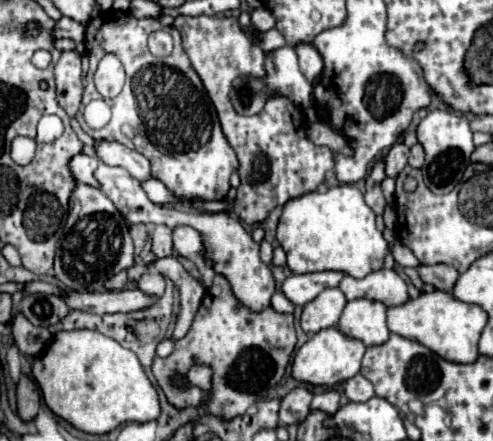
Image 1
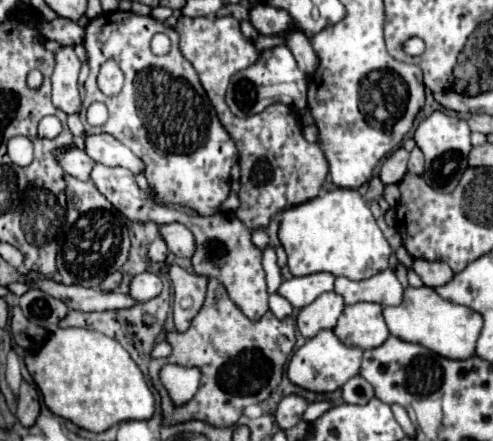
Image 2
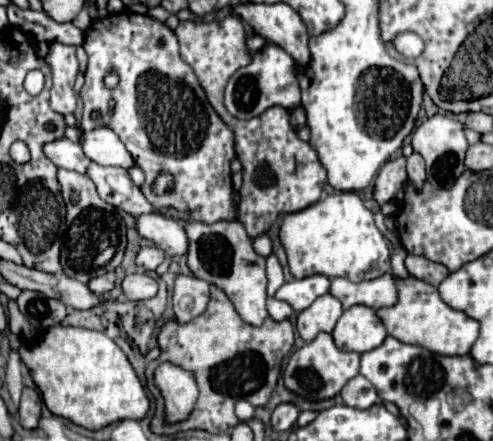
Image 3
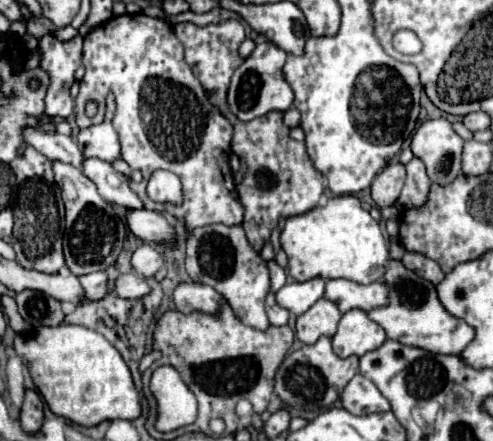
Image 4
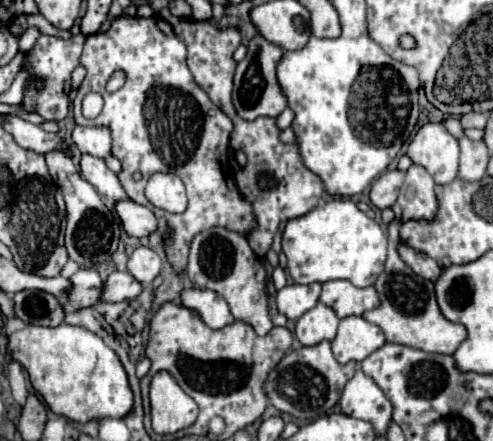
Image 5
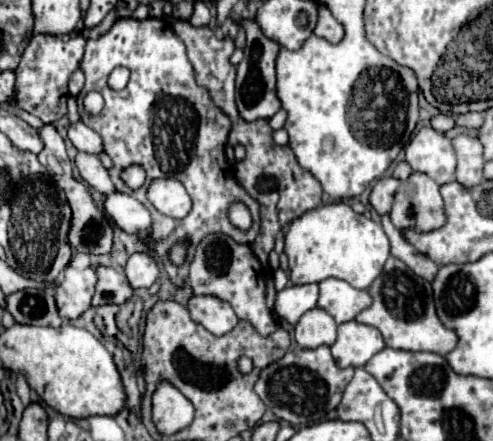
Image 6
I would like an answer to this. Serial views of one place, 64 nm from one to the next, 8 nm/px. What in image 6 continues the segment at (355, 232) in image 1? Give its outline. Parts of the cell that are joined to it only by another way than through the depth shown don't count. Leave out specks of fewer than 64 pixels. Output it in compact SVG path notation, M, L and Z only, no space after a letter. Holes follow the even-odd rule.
M334 202L292 220L284 238L284 252L290 262L290 280L294 284L340 278L354 288L364 290L370 288L376 276L380 276L390 254L390 244L382 224L366 218L364 214L356 214L346 202Z

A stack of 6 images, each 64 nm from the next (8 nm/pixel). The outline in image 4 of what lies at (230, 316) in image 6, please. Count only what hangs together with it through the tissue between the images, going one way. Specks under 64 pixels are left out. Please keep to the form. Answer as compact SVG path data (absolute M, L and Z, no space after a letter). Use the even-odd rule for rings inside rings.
M182 282L174 290L174 304L176 310L182 314L190 314L190 312L214 314L220 306L220 294L208 284Z

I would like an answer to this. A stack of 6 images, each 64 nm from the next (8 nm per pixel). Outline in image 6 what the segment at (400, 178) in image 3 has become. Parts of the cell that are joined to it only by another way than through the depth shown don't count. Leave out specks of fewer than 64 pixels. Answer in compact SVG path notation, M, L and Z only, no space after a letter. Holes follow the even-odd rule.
M384 176L380 178L374 186L372 186L372 192L370 192L370 204L374 206L374 210L378 214L388 214L390 208L392 208L392 202L394 202L394 194L400 186L400 180L394 178L394 176Z

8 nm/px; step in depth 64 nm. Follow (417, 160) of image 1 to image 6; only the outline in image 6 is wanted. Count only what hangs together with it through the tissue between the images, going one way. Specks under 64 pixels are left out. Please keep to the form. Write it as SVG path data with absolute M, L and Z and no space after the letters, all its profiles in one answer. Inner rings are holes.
M412 172L396 192L390 218L398 230L416 228L430 232L440 228L446 218L438 184L422 172Z

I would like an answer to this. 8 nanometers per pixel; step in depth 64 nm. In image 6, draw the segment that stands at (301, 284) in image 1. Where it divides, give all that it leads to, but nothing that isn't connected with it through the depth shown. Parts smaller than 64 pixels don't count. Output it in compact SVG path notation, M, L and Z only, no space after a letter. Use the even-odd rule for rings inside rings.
M318 284L286 286L276 294L274 310L282 320L296 324L304 312L316 306L316 300L318 300Z

